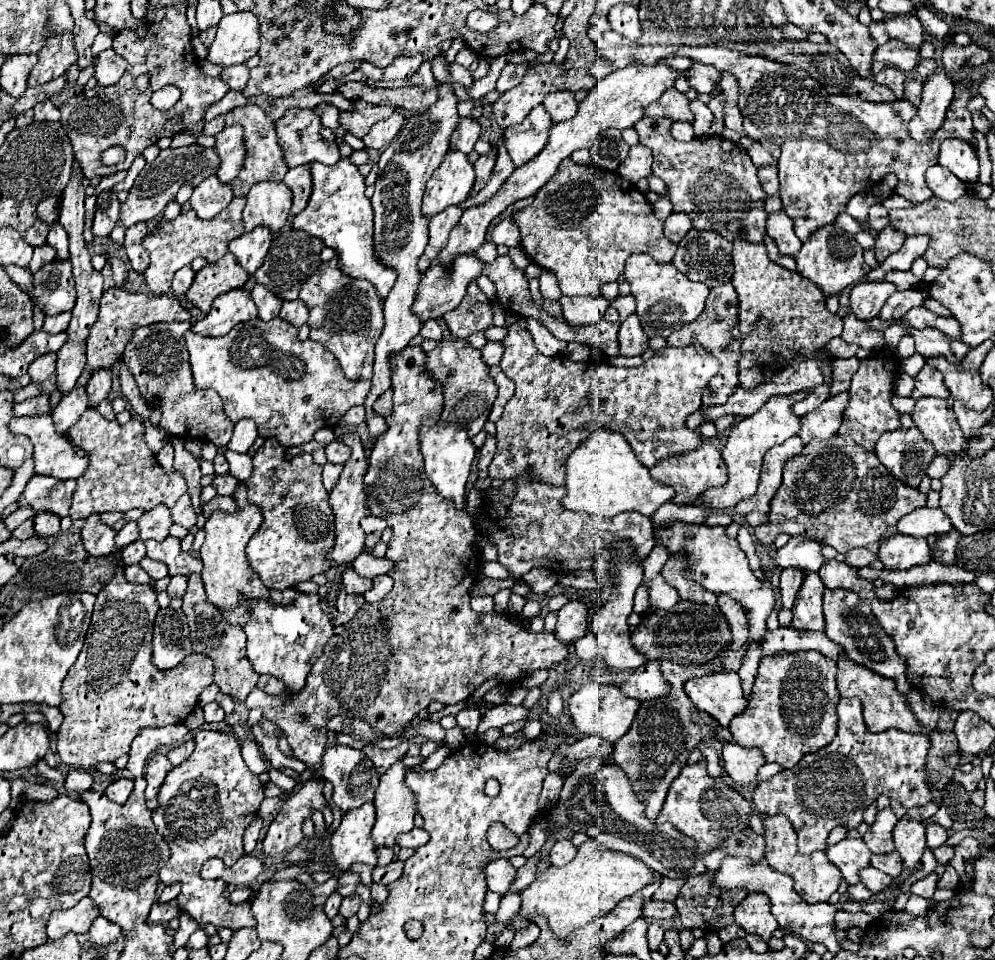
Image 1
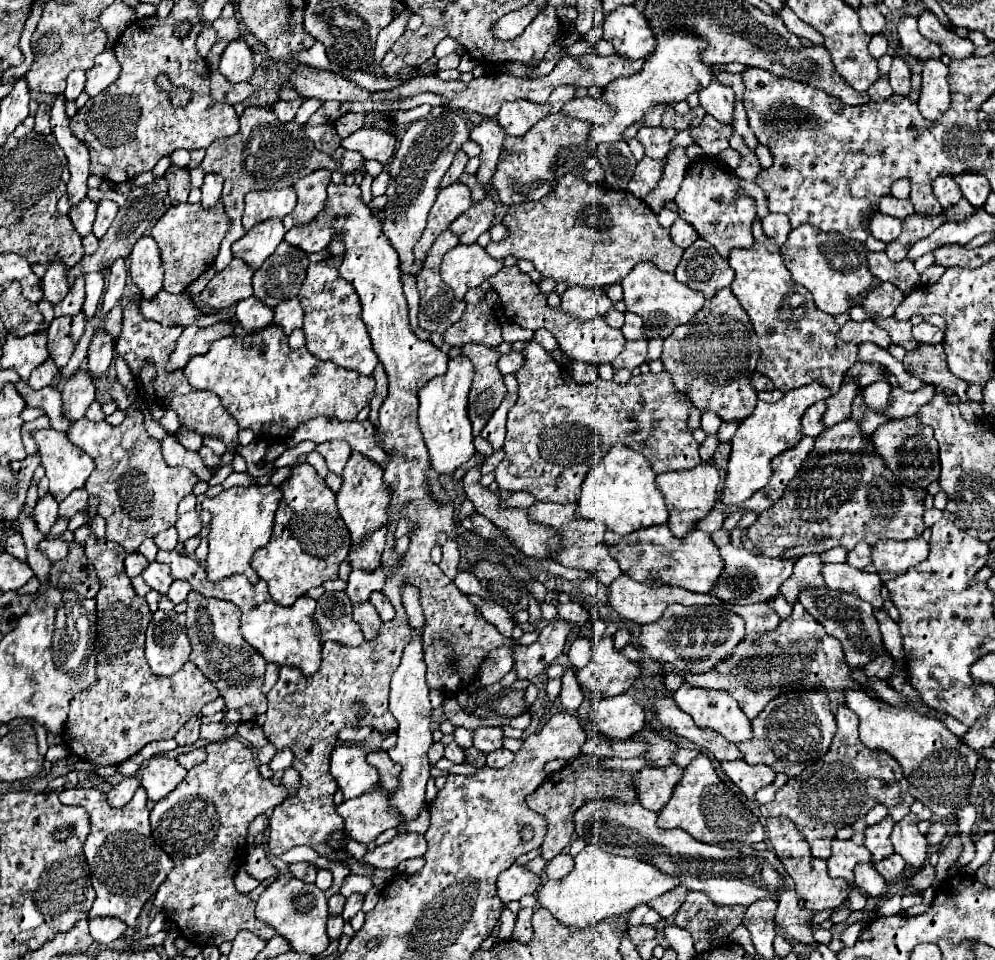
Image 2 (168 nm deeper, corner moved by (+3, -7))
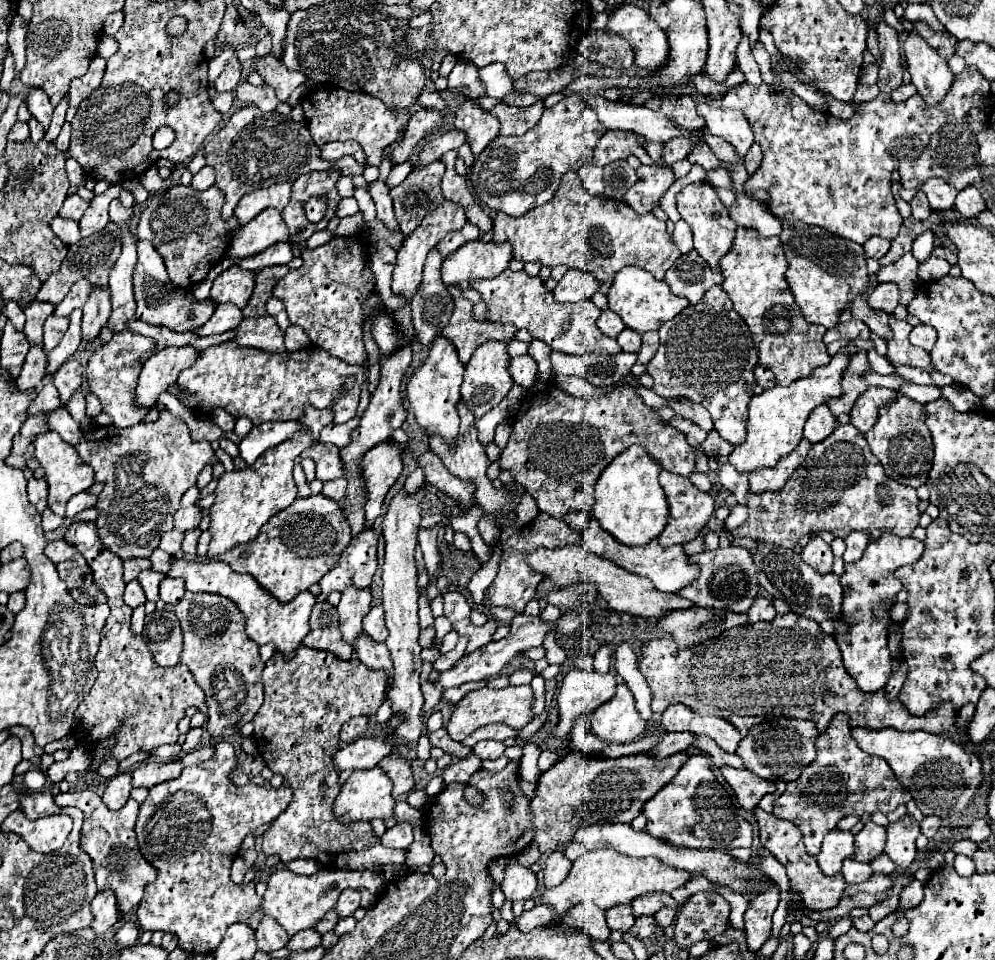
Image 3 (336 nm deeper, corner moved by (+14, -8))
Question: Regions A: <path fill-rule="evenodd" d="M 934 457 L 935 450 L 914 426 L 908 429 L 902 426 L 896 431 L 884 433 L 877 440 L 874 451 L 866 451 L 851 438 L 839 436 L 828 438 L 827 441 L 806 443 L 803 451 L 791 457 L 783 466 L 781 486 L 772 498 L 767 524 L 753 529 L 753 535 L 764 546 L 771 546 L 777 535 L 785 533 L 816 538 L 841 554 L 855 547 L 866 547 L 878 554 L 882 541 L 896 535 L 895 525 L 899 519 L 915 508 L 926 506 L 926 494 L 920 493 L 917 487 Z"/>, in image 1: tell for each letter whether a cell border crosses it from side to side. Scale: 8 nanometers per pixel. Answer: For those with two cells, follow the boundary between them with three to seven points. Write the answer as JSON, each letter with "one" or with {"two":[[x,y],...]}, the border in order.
{"A":{"two":[[874,451],[878,461],[893,476],[905,484],[916,488]]}}

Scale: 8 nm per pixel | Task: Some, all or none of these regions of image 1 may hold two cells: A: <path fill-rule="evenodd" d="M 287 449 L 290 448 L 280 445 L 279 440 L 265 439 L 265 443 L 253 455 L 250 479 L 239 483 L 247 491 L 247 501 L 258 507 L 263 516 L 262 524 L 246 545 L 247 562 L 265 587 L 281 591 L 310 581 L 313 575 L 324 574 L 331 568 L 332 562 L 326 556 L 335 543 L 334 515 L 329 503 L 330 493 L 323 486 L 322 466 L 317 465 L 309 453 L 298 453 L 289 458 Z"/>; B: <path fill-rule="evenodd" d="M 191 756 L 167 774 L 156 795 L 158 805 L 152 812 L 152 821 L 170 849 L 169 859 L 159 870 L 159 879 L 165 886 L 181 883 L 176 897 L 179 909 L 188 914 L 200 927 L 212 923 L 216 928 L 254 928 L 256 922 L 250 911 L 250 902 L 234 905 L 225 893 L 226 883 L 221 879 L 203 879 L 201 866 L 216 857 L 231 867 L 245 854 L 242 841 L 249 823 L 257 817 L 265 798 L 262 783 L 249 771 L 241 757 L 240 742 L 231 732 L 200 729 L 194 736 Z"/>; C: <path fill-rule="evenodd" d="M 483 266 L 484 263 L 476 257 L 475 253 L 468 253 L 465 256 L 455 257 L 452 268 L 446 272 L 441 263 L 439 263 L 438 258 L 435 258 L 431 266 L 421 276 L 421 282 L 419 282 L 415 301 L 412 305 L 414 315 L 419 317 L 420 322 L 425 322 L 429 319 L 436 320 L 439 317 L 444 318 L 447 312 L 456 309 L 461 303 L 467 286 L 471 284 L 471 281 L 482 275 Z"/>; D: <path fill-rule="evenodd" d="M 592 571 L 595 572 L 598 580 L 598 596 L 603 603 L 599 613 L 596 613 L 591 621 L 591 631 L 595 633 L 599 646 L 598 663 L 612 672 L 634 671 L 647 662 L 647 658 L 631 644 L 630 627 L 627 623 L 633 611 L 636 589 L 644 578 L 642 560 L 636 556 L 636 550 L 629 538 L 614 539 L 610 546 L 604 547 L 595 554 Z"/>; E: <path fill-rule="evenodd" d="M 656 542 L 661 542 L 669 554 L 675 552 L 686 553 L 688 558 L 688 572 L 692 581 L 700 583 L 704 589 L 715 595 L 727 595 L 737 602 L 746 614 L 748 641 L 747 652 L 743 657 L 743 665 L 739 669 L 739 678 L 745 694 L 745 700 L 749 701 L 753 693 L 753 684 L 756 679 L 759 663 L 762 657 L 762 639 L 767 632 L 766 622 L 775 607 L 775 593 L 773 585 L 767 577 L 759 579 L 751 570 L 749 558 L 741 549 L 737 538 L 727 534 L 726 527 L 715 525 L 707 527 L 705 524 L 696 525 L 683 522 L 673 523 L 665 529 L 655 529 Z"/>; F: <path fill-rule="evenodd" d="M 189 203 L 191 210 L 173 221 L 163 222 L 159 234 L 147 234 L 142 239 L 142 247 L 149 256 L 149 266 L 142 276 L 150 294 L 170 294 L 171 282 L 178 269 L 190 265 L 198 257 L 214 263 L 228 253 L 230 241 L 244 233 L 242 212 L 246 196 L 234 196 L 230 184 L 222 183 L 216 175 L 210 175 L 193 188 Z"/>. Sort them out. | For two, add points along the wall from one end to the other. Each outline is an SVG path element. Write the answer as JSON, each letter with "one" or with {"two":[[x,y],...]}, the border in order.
{"A":"one","B":"one","C":"one","D":"one","E":"one","F":{"two":[[234,196],[211,218],[201,218],[191,210]]}}

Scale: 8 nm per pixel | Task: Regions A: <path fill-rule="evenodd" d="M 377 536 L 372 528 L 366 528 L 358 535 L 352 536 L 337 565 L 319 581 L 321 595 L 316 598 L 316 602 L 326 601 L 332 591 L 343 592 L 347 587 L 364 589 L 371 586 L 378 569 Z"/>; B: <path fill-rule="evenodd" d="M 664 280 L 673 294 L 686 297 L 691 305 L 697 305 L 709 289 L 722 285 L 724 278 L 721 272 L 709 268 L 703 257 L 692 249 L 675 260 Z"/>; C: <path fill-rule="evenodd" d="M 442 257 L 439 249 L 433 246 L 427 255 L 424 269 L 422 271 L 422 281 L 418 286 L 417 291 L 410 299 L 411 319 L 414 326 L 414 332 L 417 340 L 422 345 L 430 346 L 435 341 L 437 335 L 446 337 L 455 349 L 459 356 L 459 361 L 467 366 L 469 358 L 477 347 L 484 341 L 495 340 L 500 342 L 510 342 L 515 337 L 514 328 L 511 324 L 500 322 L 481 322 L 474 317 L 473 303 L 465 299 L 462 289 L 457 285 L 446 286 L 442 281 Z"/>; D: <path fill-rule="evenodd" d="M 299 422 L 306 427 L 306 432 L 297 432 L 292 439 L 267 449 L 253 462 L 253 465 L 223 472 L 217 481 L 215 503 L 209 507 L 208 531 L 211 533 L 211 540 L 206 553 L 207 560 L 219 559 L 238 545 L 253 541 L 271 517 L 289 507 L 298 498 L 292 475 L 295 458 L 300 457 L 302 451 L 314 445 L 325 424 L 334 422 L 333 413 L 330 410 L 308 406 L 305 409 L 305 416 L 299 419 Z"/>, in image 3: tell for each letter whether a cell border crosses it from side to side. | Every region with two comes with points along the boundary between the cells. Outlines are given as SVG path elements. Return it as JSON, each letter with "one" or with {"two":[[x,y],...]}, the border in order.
{"A":"one","B":"one","C":{"two":[[447,286],[446,289],[452,298],[454,306],[448,323],[440,333]]},"D":"one"}

